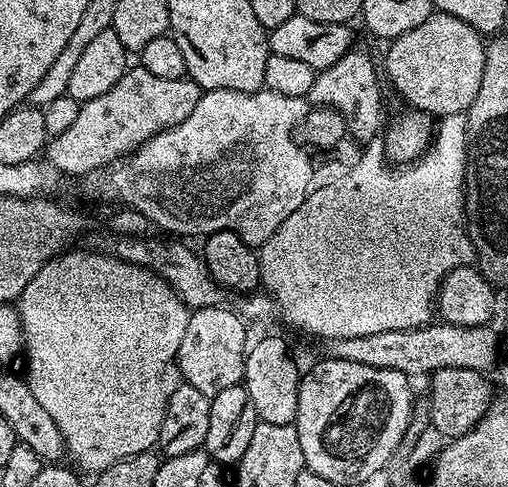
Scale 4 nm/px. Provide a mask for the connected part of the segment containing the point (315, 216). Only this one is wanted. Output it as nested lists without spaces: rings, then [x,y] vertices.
[[[452,114],[440,119],[436,123],[429,149],[412,164],[391,164],[385,156],[385,148],[380,141],[374,140],[368,143],[364,147],[361,158],[355,164],[355,168],[351,168],[347,176],[333,178],[326,186],[318,185],[303,200],[303,204],[299,204],[299,208],[295,208],[295,212],[291,212],[291,216],[287,216],[287,220],[283,220],[281,227],[259,248],[260,285],[268,291],[291,325],[314,334],[315,337],[321,338],[320,340],[371,336],[371,332],[391,332],[430,325],[435,318],[435,303],[437,291],[441,288],[441,281],[455,268],[470,265],[475,258],[473,241],[469,239],[469,232],[465,229],[465,166],[468,162],[469,145],[467,144],[465,114]]]

